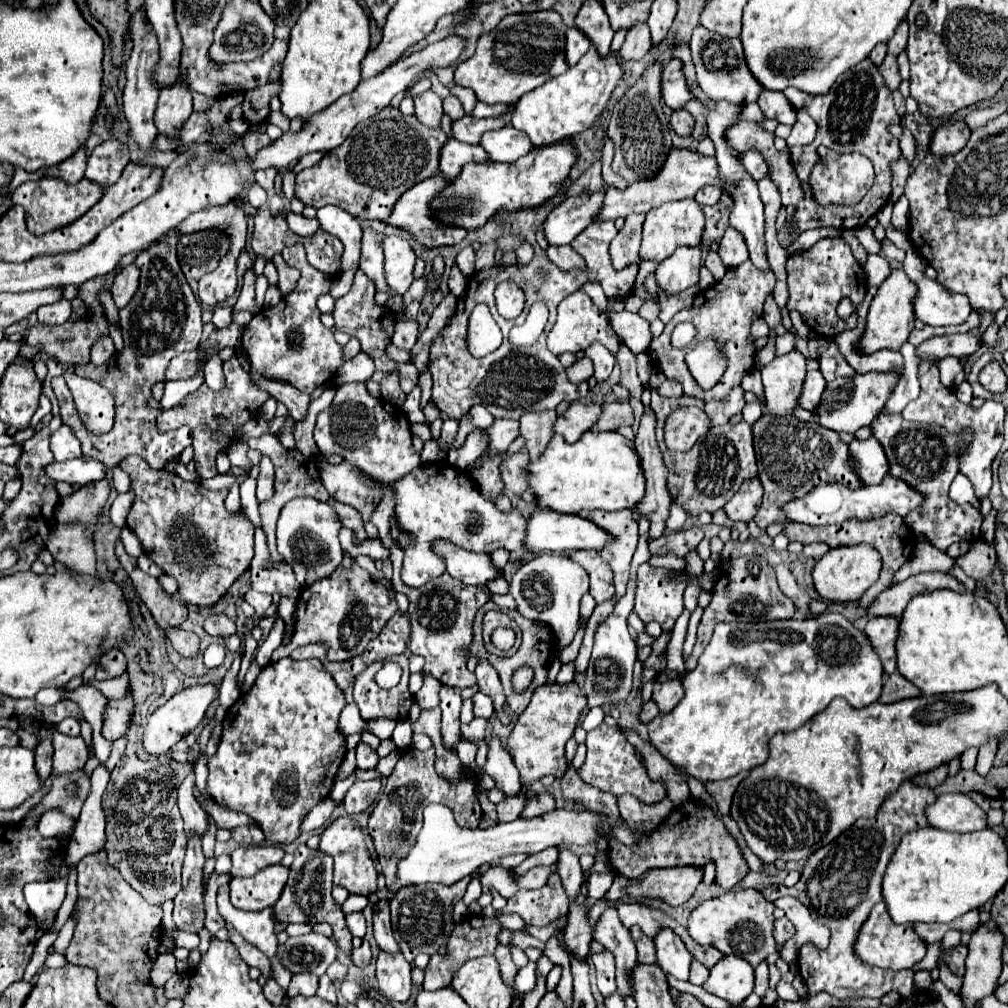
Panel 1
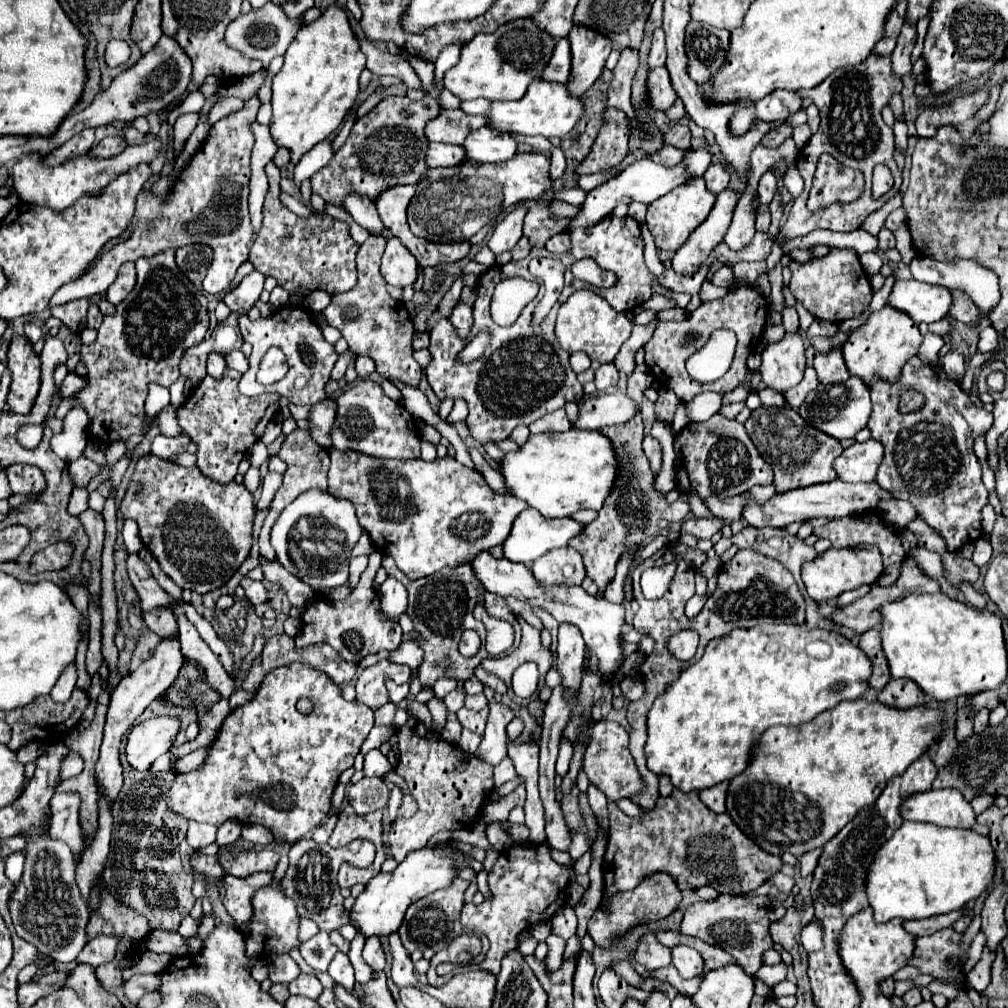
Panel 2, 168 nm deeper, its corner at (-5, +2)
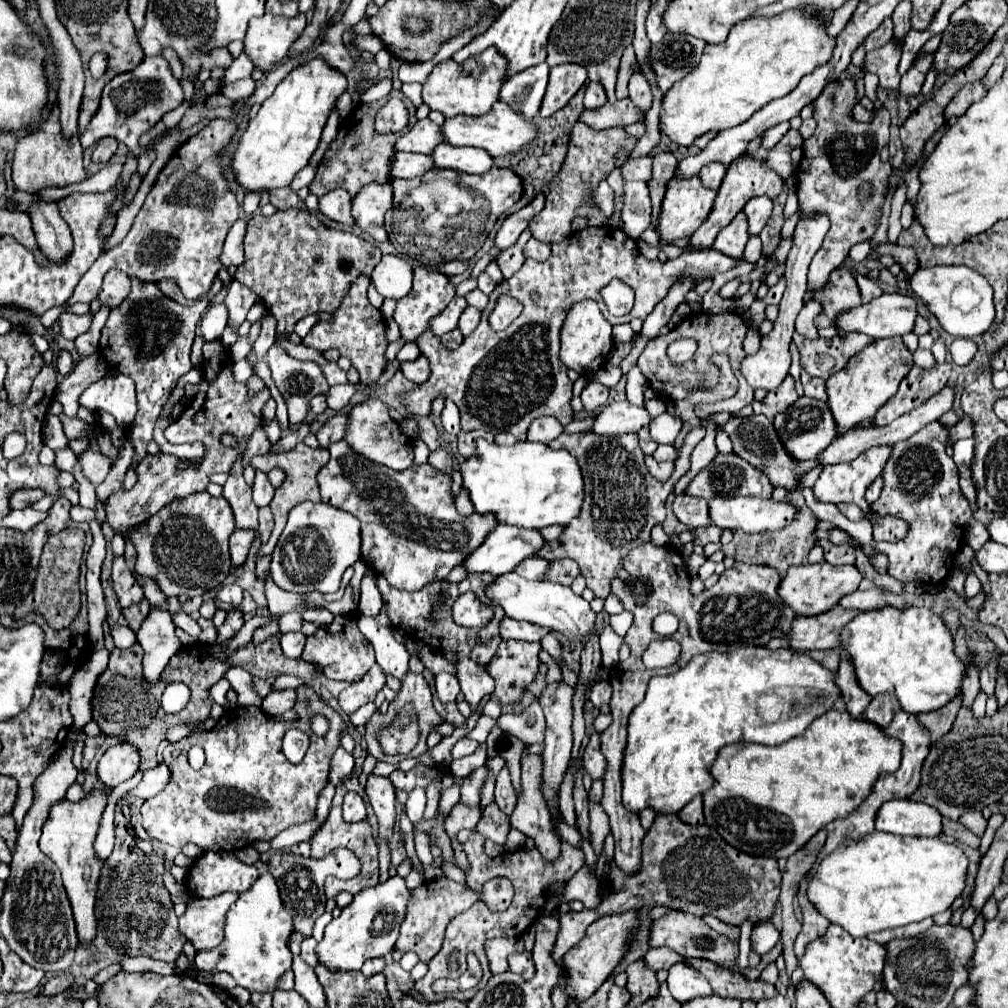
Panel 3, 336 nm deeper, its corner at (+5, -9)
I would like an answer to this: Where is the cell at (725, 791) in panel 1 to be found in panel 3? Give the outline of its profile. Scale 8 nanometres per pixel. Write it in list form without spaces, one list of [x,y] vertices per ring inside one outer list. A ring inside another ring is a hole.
[[[694,797],[684,809],[680,809],[678,817],[680,817],[680,821],[684,821],[684,823],[688,823],[688,825],[702,825],[702,823],[704,823],[702,797]]]

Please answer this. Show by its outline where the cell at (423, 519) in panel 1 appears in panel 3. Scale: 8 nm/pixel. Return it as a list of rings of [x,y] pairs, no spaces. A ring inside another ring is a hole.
[[[346,441],[330,445],[330,463],[318,475],[322,501],[344,509],[360,519],[362,523],[362,561],[372,567],[378,575],[386,577],[396,589],[420,591],[432,581],[442,581],[458,563],[472,553],[480,541],[496,527],[496,517],[472,513],[470,517],[460,517],[450,495],[452,479],[426,465],[412,465],[398,473],[384,465],[376,465],[366,457],[360,457]]]

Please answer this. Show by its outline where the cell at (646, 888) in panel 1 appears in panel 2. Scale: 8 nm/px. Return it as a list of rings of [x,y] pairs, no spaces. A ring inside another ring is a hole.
[[[662,872],[652,874],[652,878],[642,878],[642,882],[634,890],[614,894],[614,898],[610,898],[610,902],[606,902],[606,914],[602,914],[602,910],[594,912],[588,922],[588,934],[592,936],[592,940],[596,944],[608,948],[610,940],[614,936],[622,934],[624,930],[628,930],[630,926],[634,926],[638,922],[658,920],[658,918],[672,914],[680,902],[682,902],[682,890],[680,890],[678,882],[674,882],[674,878],[670,878],[670,874],[662,874]]]

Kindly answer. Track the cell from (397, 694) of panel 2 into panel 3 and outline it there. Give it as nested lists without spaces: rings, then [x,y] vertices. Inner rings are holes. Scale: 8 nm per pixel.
[[[369,702],[360,707],[354,714],[349,717],[350,723],[355,726],[364,726],[369,721],[372,713],[377,710],[374,702]]]

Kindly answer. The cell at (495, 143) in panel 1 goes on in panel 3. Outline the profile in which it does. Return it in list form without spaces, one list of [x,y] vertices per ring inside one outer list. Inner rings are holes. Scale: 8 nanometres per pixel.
[[[446,143],[436,145],[432,151],[434,165],[438,169],[454,169],[464,173],[486,173],[492,167],[492,157],[484,149],[474,147],[452,147]]]

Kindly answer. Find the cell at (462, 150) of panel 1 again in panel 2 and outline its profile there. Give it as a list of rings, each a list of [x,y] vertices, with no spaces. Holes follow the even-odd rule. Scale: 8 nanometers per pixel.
[[[430,142],[428,154],[426,154],[426,164],[430,168],[448,168],[448,166],[458,166],[466,160],[466,150],[462,146],[454,144],[440,144],[440,142]]]

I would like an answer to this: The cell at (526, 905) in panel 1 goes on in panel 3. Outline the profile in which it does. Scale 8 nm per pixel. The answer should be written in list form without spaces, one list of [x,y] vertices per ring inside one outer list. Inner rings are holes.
[[[474,831],[464,841],[462,849],[464,849],[464,853],[468,857],[468,863],[470,863],[470,869],[466,871],[466,885],[468,887],[482,887],[492,877],[508,877],[514,883],[516,893],[514,893],[514,899],[512,899],[510,907],[506,911],[502,911],[502,913],[494,913],[484,903],[476,903],[468,911],[460,913],[458,917],[454,917],[450,921],[450,925],[446,927],[446,939],[444,939],[444,945],[442,945],[440,953],[428,963],[428,973],[420,981],[416,981],[414,985],[430,1001],[438,1001],[438,999],[442,1001],[446,997],[456,997],[460,1001],[470,1001],[478,993],[476,989],[482,989],[488,983],[488,979],[490,979],[490,969],[488,969],[488,961],[486,961],[486,955],[484,955],[484,941],[490,939],[490,937],[518,937],[518,935],[522,935],[538,919],[538,911],[540,911],[540,907],[546,901],[546,891],[544,889],[552,881],[562,881],[564,877],[572,877],[584,865],[584,853],[582,853],[582,849],[576,849],[576,847],[568,845],[566,841],[562,841],[562,853],[560,853],[560,857],[554,863],[544,861],[542,855],[536,849],[532,849],[532,851],[516,851],[516,853],[502,853],[496,859],[490,859],[484,853],[484,849],[482,849],[482,835],[478,831]],[[454,949],[462,957],[466,957],[468,953],[474,953],[478,957],[478,961],[482,965],[482,979],[480,979],[480,983],[474,989],[464,991],[462,995],[458,993],[458,995],[440,995],[438,997],[432,991],[432,983],[436,979],[440,979],[440,977],[454,977],[452,971],[450,971],[450,967],[448,967],[448,957],[450,957],[450,953]]]

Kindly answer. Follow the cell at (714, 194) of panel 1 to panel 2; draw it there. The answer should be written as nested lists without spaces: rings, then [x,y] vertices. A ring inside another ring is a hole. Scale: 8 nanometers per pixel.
[[[710,164],[708,170],[704,172],[704,180],[706,180],[706,188],[712,194],[720,194],[722,190],[726,190],[730,176],[728,176],[724,164]]]

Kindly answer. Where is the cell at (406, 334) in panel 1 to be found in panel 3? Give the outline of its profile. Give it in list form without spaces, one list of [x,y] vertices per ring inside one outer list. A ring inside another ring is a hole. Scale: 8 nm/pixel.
[[[406,343],[406,345],[398,351],[398,355],[396,355],[396,359],[398,359],[400,363],[414,361],[414,359],[418,359],[418,357],[420,357],[420,349],[418,349],[416,343]]]

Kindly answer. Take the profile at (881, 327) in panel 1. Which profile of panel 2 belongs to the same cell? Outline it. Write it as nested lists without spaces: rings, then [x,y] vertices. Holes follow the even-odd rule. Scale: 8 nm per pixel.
[[[884,306],[882,310],[872,312],[870,318],[848,336],[842,352],[850,374],[862,378],[870,386],[874,374],[882,376],[888,382],[894,382],[900,376],[900,370],[906,364],[906,360],[918,352],[920,342],[922,336],[918,332],[918,324],[912,318],[906,318],[902,310]]]

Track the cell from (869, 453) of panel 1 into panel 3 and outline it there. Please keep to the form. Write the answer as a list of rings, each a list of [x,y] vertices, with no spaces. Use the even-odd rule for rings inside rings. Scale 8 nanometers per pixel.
[[[878,445],[878,447],[870,447],[866,449],[862,455],[858,455],[854,461],[850,463],[838,463],[838,465],[826,465],[820,473],[820,477],[816,479],[812,491],[814,491],[814,497],[816,501],[822,501],[822,503],[840,503],[840,501],[850,501],[850,503],[856,503],[858,501],[865,501],[864,506],[860,508],[870,518],[875,519],[876,513],[870,509],[870,504],[864,498],[864,491],[868,489],[868,485],[882,473],[888,457],[892,455],[892,447],[890,445]]]

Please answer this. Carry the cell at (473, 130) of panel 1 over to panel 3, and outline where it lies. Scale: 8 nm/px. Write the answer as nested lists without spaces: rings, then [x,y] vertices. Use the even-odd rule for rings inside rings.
[[[420,119],[414,123],[410,131],[396,139],[396,151],[410,151],[410,153],[424,153],[430,155],[432,149],[442,141],[440,127],[430,119]]]

